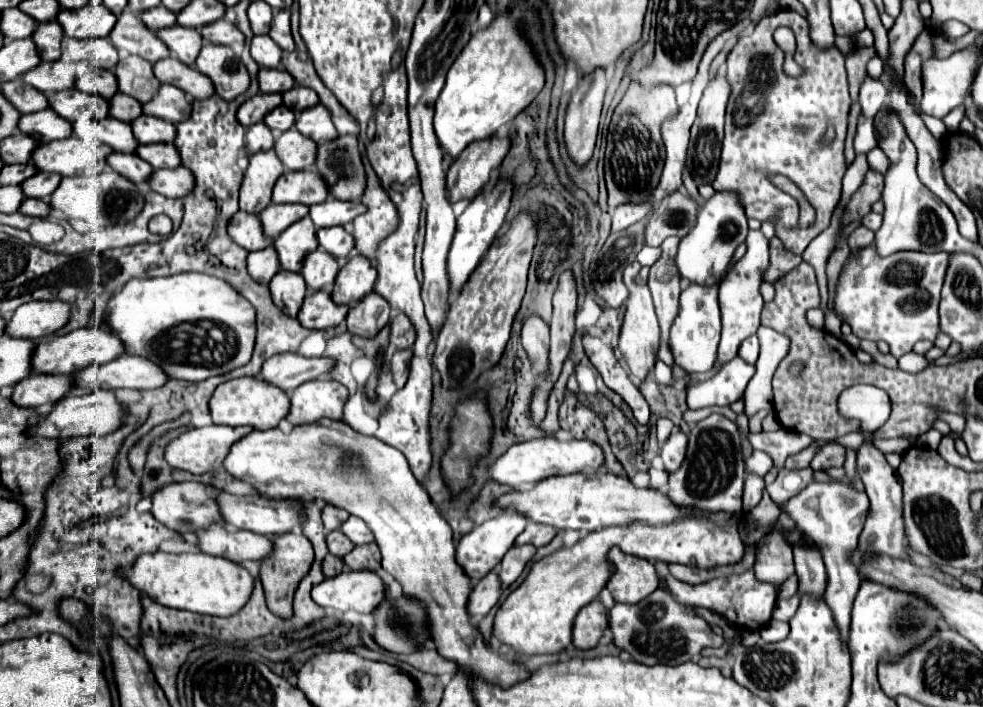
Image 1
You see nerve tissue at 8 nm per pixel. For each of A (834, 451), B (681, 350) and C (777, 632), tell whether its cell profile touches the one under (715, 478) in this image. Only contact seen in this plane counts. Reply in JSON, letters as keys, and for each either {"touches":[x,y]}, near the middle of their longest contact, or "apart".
{"A":"apart","B":"apart","C":"apart"}

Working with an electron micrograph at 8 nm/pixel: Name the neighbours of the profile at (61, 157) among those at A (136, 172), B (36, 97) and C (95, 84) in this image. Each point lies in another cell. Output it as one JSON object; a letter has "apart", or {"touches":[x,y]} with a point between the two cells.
{"A":{"touches":[107,159]},"B":"apart","C":"apart"}

